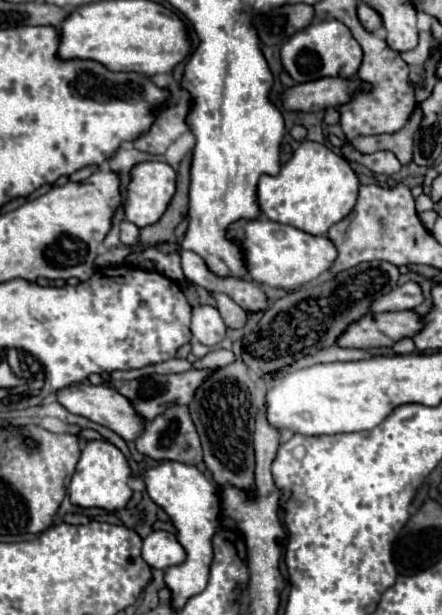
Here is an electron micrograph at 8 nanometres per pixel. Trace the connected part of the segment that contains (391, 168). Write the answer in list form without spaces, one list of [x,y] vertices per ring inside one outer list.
[[[344,146],[344,156],[350,158],[350,160],[356,160],[356,162],[360,162],[360,164],[364,164],[368,170],[378,172],[378,174],[394,174],[394,172],[398,172],[400,166],[402,166],[402,164],[398,162],[398,158],[396,158],[392,152],[388,152],[388,150],[380,150],[380,152],[374,152],[374,154],[364,156],[364,154],[356,152],[356,150],[350,148],[350,146]]]

